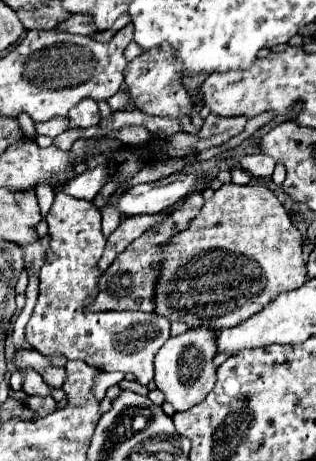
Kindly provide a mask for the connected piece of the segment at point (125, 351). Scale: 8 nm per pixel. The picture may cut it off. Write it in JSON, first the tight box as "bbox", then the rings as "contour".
{"bbox":[26,191,170,385],"contour":[[[64,191],[56,193],[54,205],[46,215],[48,231],[52,235],[44,265],[40,269],[40,295],[34,307],[34,313],[26,325],[26,341],[32,349],[40,351],[42,355],[58,355],[62,353],[66,359],[80,359],[88,365],[102,369],[102,371],[120,371],[132,373],[138,383],[148,385],[154,379],[154,355],[170,337],[170,323],[156,313],[142,313],[142,311],[110,311],[110,313],[88,313],[82,305],[91,303],[98,294],[100,271],[96,269],[96,261],[106,245],[106,239],[100,231],[100,211],[84,199],[68,197]]]}

